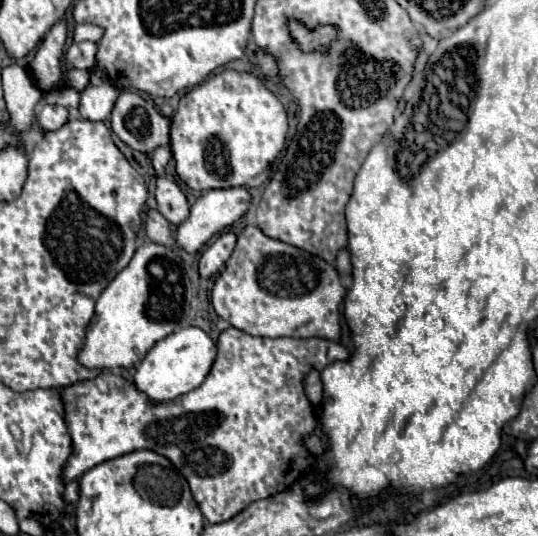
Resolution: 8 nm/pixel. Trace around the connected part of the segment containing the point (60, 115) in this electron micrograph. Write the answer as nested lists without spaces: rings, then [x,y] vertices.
[[[42,105],[36,117],[44,131],[58,131],[68,121],[68,109],[62,105]]]

